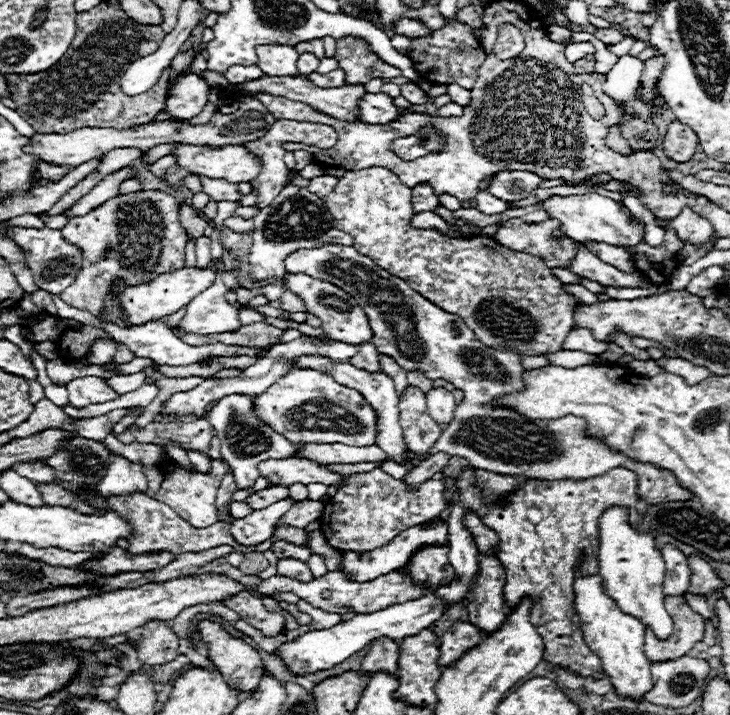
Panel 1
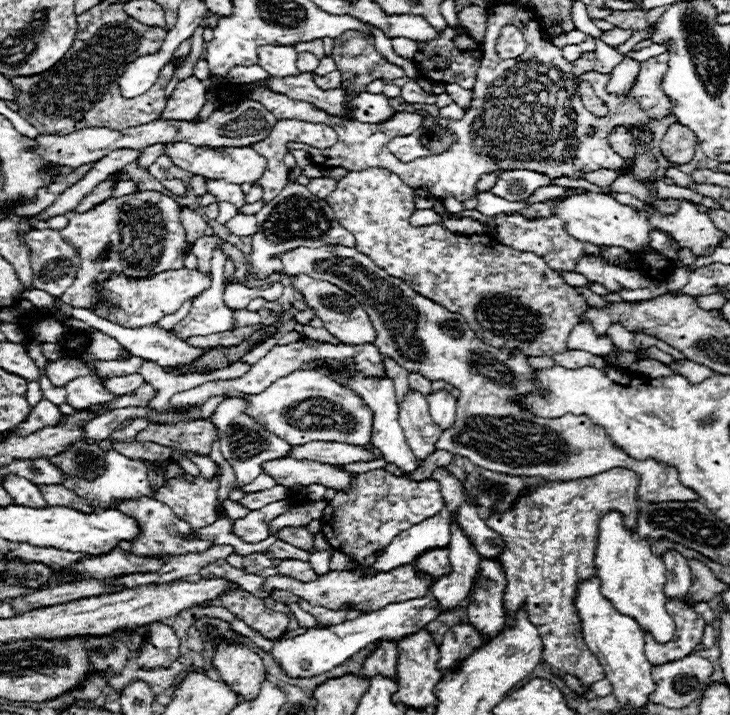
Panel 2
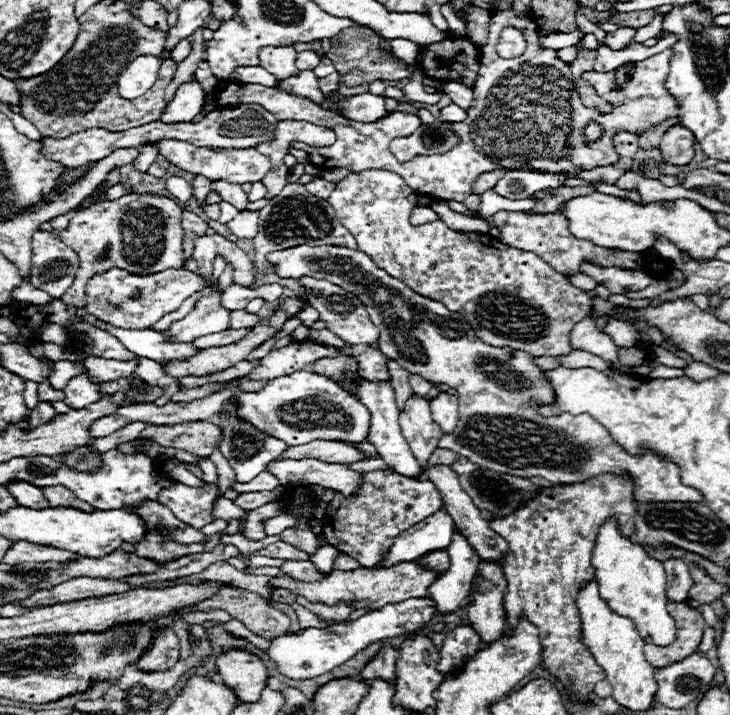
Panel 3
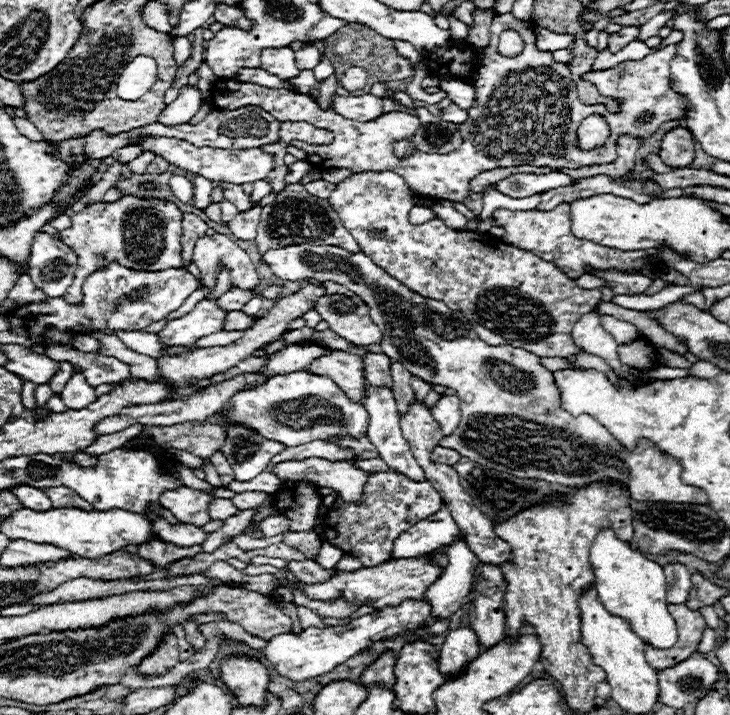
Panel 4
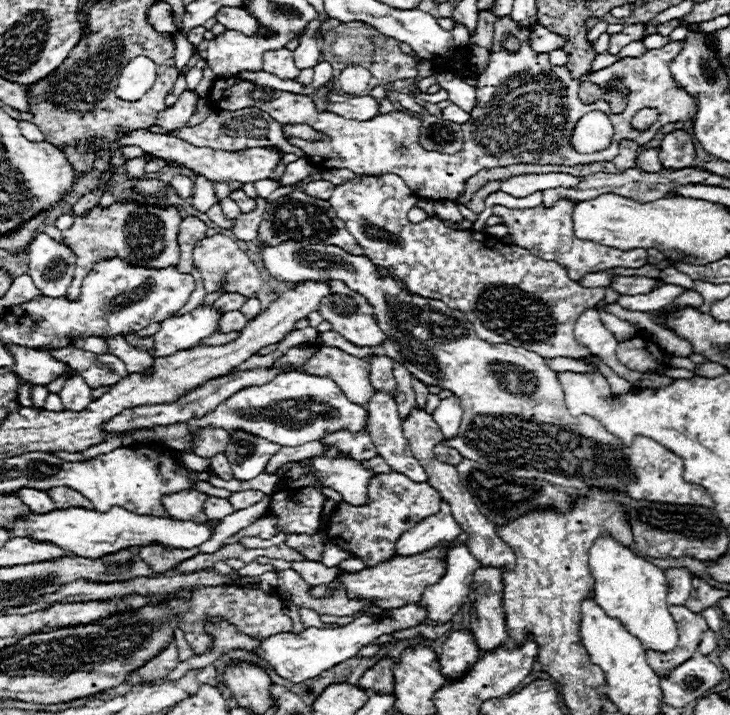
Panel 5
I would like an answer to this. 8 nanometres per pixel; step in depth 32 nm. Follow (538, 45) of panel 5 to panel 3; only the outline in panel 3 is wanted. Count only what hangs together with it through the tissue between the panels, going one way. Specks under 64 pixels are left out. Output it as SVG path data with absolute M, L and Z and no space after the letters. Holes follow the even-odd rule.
M539 29L540 43L544 48L553 48L556 50L576 45L583 39L585 34L580 31L572 33L554 33Z

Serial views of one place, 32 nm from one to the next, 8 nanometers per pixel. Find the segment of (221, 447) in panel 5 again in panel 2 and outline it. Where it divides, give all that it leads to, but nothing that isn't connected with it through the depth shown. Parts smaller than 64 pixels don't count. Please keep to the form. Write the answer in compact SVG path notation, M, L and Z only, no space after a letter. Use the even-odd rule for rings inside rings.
M190 420L190 422L178 422L178 424L148 424L148 428L142 430L136 436L136 440L138 442L156 442L160 446L170 446L170 448L178 448L178 450L184 450L184 452L208 456L210 448L212 448L212 442L218 440L218 430L208 420Z

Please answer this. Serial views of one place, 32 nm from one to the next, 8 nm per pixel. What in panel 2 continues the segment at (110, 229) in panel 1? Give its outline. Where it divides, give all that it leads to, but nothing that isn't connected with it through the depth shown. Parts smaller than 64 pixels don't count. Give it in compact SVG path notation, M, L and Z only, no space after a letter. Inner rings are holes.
M134 192L90 208L82 214L70 214L70 222L60 230L60 238L74 246L80 254L80 268L74 284L60 296L64 304L90 308L96 296L90 292L90 282L106 278L112 270L146 278L168 268L184 266L184 228L180 224L180 206L172 196L160 192Z

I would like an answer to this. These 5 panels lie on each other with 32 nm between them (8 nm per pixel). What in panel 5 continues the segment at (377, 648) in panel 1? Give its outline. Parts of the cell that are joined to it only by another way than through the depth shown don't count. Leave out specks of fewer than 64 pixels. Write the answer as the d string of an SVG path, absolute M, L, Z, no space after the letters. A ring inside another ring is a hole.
M382 658L374 668L366 670L360 678L360 688L366 692L376 694L394 694L394 676L392 676L394 662L390 658Z

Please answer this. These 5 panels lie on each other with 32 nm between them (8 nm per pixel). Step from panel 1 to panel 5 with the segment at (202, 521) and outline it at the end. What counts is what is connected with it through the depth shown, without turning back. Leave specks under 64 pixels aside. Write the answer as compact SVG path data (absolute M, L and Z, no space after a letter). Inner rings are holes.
M182 490L178 494L170 494L162 498L162 504L166 512L176 520L194 520L194 522L206 522L208 518L202 512L202 504L206 500L206 494L198 490Z

